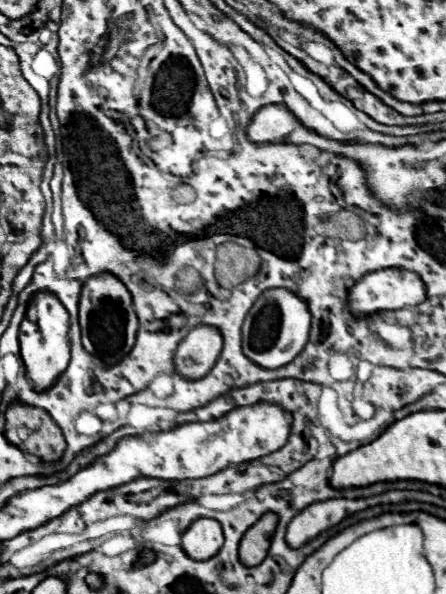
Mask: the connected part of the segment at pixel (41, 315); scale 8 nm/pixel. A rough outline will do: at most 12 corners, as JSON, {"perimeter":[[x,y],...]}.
{"perimeter":[[52,293],[32,297],[20,355],[34,391],[70,361],[68,311]]}

